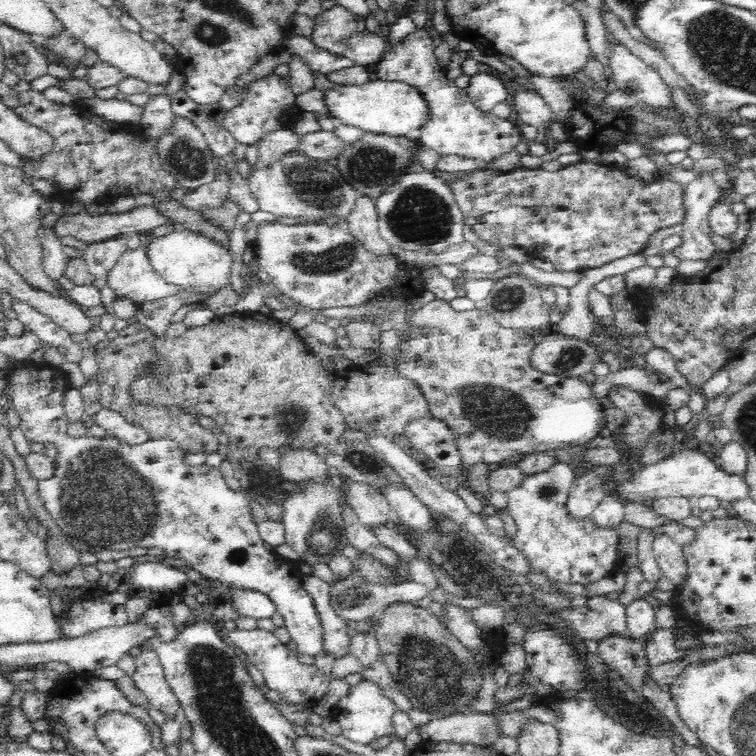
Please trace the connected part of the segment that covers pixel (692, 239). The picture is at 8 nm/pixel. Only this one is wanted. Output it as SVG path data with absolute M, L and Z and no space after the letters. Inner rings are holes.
M706 169L700 171L696 178L685 186L684 203L686 203L686 220L680 224L682 244L672 250L672 254L680 260L702 260L714 253L714 243L710 237L709 212L712 206L721 198L724 190L712 178L712 172Z

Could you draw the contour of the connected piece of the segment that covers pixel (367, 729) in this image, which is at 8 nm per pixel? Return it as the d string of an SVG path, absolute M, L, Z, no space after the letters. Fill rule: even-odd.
M363 679L357 685L351 686L348 694L334 706L333 717L339 724L341 735L354 742L369 745L382 736L394 734L394 713L398 711L392 698L384 694L384 690L372 680Z

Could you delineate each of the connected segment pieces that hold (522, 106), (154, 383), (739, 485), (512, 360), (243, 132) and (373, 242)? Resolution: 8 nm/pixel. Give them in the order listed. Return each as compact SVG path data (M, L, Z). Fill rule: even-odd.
M521 86L514 94L514 105L518 120L526 122L532 128L550 128L557 122L550 106L538 94L526 92Z
M256 312L232 314L217 318L207 326L188 329L179 338L158 337L155 350L160 354L160 366L148 378L131 385L132 397L140 402L176 403L187 414L209 416L217 424L217 433L224 433L229 444L224 459L236 464L259 458L263 447L274 449L292 446L299 450L327 447L347 430L343 414L331 401L333 383L322 363L306 349L304 340L290 324L270 315Z
M696 444L691 448L682 448L668 457L651 465L645 465L635 472L626 482L617 483L616 492L624 501L651 503L654 499L671 496L716 497L719 501L736 502L750 498L750 484L744 474L730 474L721 469L715 458L697 450Z
M435 299L426 305L411 309L408 315L408 331L409 340L402 341L399 344L400 356L396 356L398 363L396 370L400 375L412 380L420 387L422 393L429 402L429 415L431 417L442 419L447 422L450 430L456 436L457 448L462 455L462 468L469 468L471 464L477 462L486 462L492 464L500 462L502 464L512 463L523 456L533 453L552 451L556 449L575 450L578 446L588 444L590 440L600 437L600 433L604 428L604 411L601 399L594 396L592 388L588 382L579 380L579 378L566 378L556 374L543 374L535 370L531 364L532 350L537 346L536 342L528 336L524 331L516 331L510 328L499 326L499 323L491 316L491 314L483 307L474 310L466 310L457 312L448 305L448 301Z
M272 71L266 76L252 80L244 89L246 90L244 103L225 112L224 119L224 126L233 134L238 143L256 146L270 132L289 129L301 112L296 102L297 94L292 91L288 76Z
M359 193L356 197L354 206L351 208L351 211L346 218L346 222L343 225L350 231L350 233L352 233L353 237L356 237L358 241L362 241L364 243L364 247L369 251L376 254L392 253L390 244L388 244L388 242L379 235L378 219L379 216L376 199L364 193Z

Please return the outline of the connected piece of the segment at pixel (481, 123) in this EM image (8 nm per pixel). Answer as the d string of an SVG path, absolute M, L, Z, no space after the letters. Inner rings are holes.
M416 29L397 43L389 44L382 58L373 66L373 76L383 81L405 82L415 86L430 106L430 120L416 135L420 146L432 148L441 155L456 155L492 162L512 152L523 139L516 123L494 113L484 113L470 99L466 89L458 88L446 77L446 66L438 64L434 43L426 29Z

